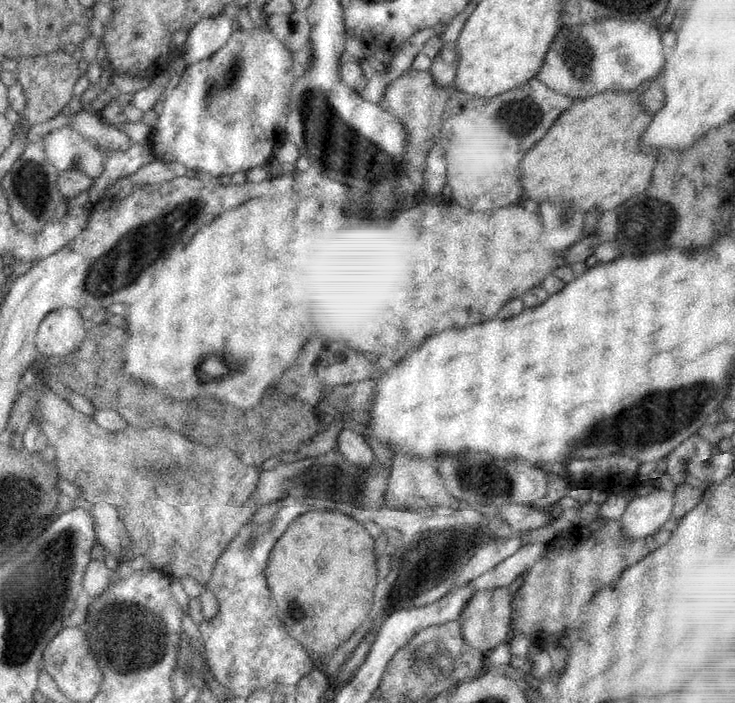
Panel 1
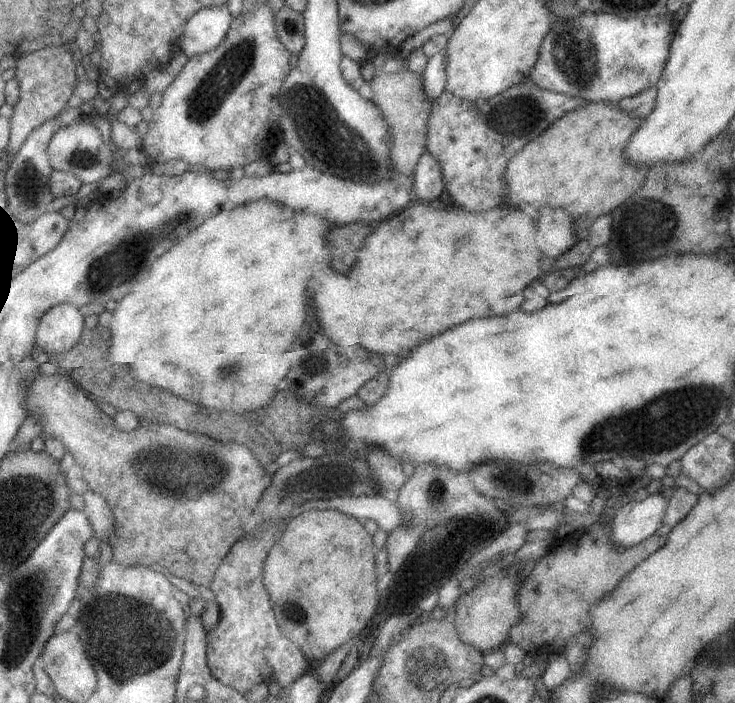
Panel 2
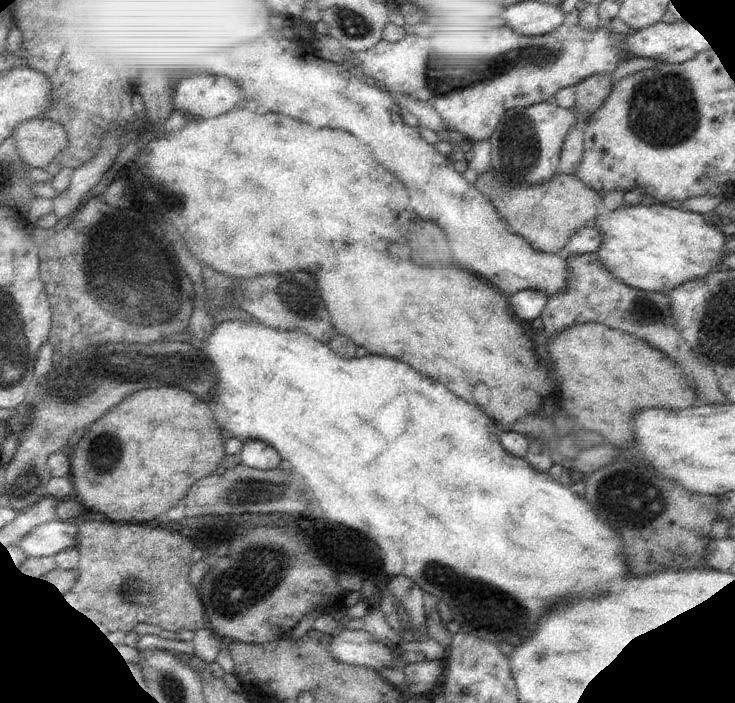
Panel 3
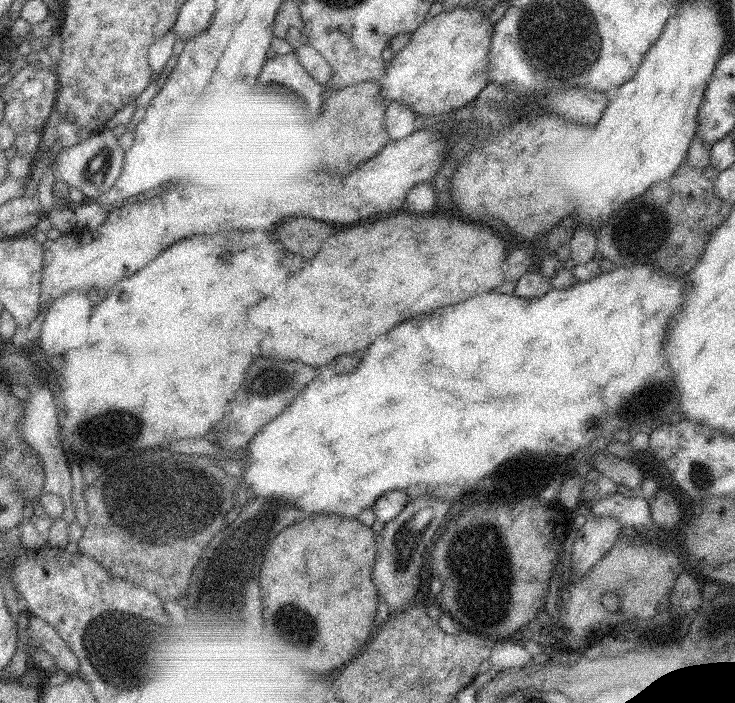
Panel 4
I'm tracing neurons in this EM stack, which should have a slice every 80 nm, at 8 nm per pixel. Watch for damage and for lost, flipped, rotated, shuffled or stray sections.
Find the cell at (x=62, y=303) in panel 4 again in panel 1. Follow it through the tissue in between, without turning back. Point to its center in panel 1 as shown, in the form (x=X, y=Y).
(x=65, y=330)

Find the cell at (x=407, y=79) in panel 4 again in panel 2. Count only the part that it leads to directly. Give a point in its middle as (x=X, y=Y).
(x=495, y=47)

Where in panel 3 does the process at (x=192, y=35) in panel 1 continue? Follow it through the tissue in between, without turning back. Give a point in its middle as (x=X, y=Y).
(x=532, y=19)

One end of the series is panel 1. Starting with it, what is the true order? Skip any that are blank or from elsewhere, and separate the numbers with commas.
1, 2, 3, 4

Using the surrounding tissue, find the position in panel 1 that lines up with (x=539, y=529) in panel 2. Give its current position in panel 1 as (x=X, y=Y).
(x=538, y=529)

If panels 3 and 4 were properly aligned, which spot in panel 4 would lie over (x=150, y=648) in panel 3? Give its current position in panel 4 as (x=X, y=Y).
(x=482, y=701)

